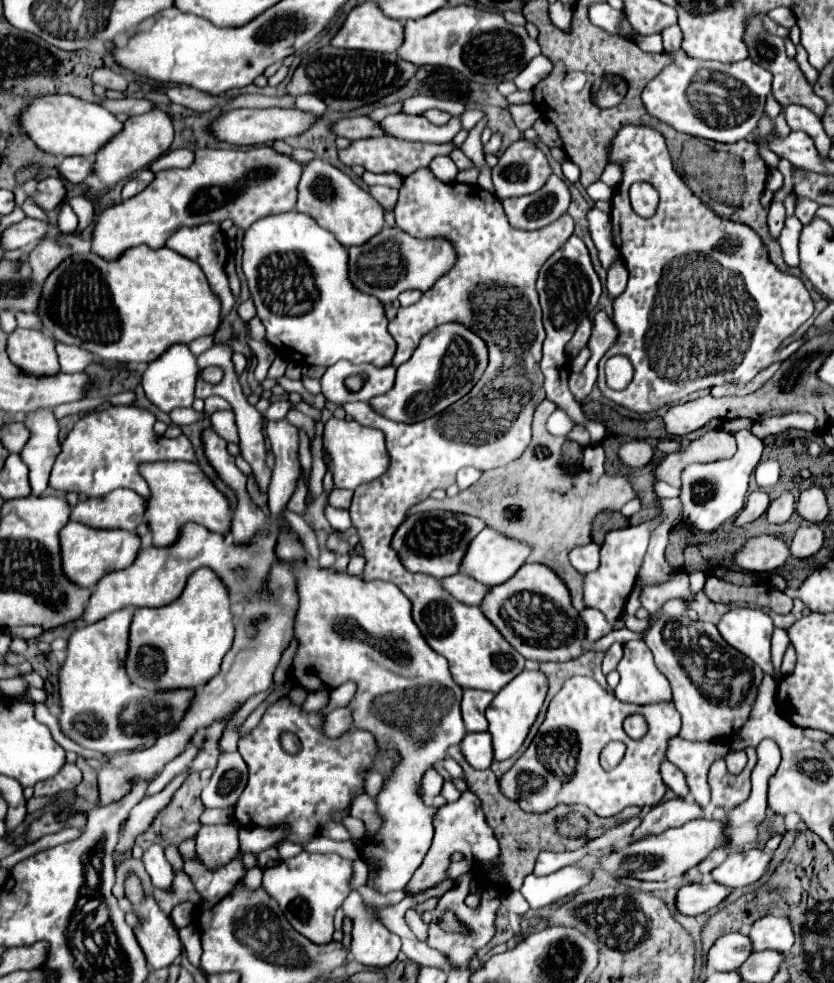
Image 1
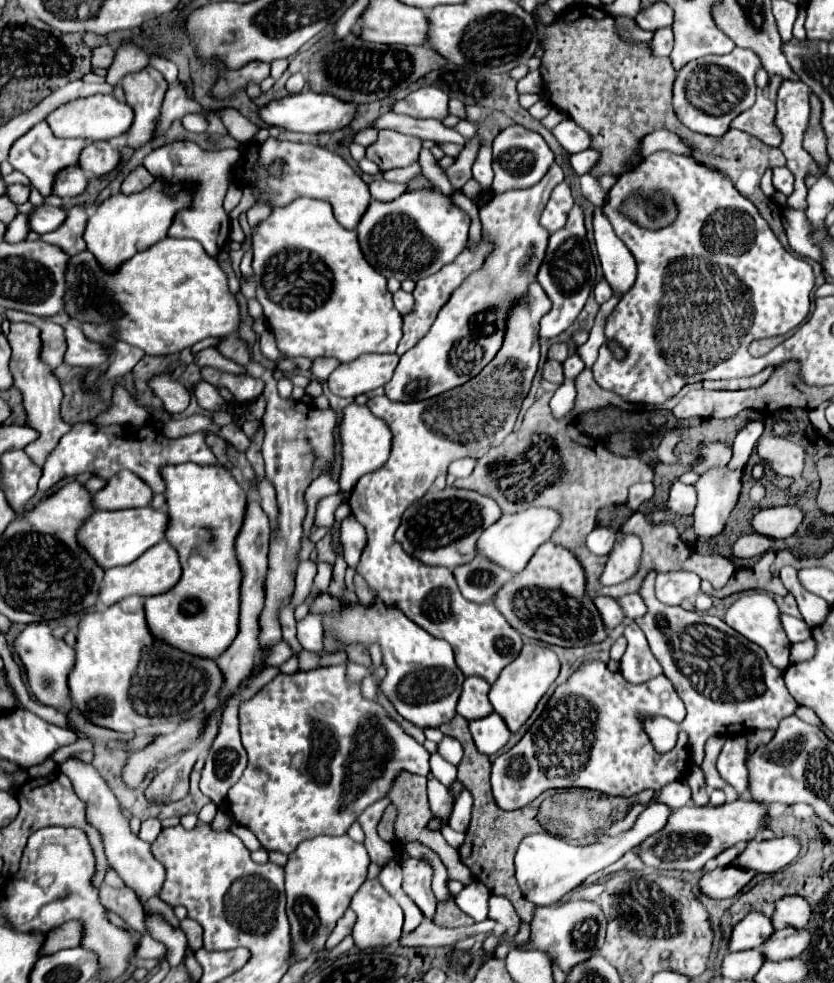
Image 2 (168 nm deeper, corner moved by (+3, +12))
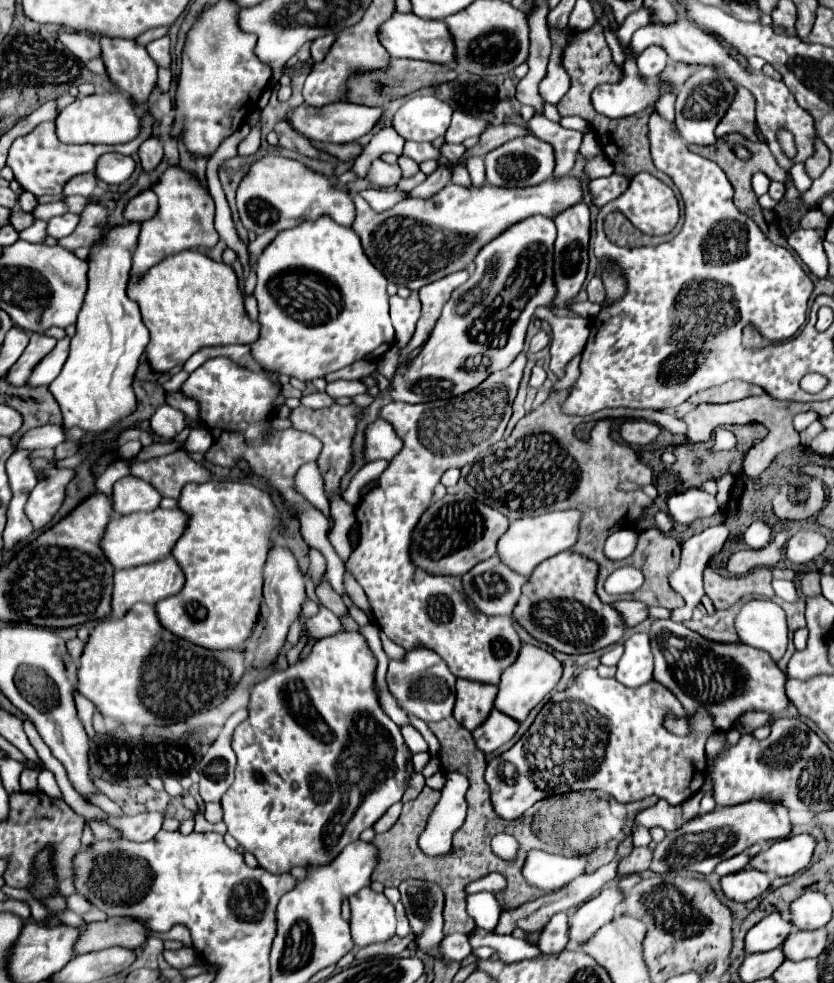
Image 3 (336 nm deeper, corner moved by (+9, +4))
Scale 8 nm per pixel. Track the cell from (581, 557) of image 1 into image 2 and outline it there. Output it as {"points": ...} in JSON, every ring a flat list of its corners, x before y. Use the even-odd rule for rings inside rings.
{"points":[[597,526,589,536,587,536,587,548,593,554,609,554,615,546,617,540,617,532,613,532,613,528,603,528]]}

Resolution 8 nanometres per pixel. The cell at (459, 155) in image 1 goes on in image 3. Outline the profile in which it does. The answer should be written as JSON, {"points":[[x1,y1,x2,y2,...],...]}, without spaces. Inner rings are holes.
{"points":[[407,142,405,144,405,152,403,154,407,154,409,158,413,158,417,164,419,162,425,162,425,160,439,160,439,150,437,148,433,148,431,144,427,144,427,142]]}

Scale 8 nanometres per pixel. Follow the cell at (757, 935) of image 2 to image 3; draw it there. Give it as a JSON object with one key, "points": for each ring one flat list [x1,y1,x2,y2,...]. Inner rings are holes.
{"points":[[777,912,765,916,753,928,749,928,745,936,745,954,767,952,767,950,779,948,791,930,793,926,789,924,789,920,783,920]]}

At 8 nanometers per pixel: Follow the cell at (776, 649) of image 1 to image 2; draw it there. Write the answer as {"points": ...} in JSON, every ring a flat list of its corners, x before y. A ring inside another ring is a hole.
{"points":[[783,614,781,616,781,622,783,622,783,628,785,628,787,638,791,642,803,642,803,640,809,640,811,638,811,634,807,634,807,632,811,632,811,626,807,626,805,620]]}

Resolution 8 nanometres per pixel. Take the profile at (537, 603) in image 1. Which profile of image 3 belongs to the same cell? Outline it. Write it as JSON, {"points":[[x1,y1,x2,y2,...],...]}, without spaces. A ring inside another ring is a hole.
{"points":[[559,552,547,562,539,564,531,572,515,612,511,614,521,628,525,628,535,640,551,646,563,654,587,654,607,648,623,636,623,620,611,608,603,604,595,594,597,564,575,552]]}

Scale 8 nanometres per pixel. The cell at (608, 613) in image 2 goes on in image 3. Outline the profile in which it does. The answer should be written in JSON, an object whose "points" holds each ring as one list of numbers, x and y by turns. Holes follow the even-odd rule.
{"points":[[619,600,619,602,613,602,613,608,623,616,623,622,627,628,631,628,647,618,647,606,637,600]]}

